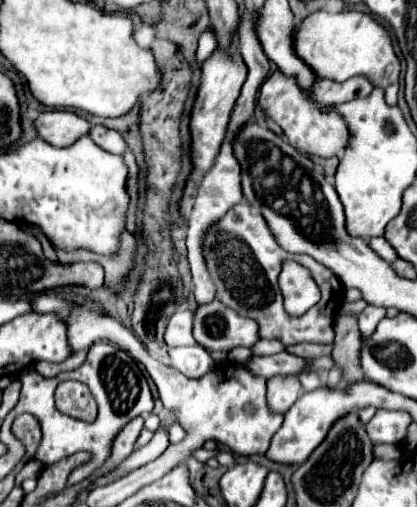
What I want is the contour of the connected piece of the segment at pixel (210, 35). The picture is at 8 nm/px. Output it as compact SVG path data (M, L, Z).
M208 27L204 33L202 33L202 37L200 37L200 43L198 43L198 61L202 63L204 59L206 59L206 55L210 55L212 51L216 49L216 35L214 35L214 31Z

